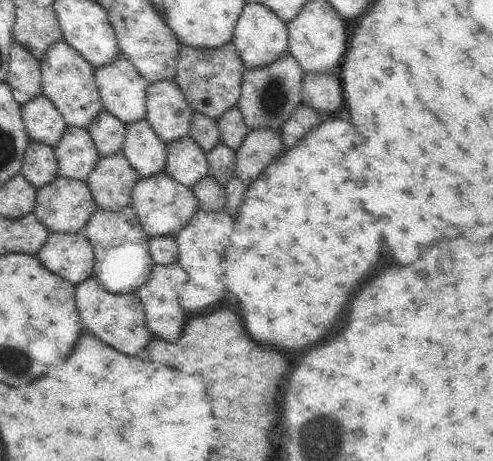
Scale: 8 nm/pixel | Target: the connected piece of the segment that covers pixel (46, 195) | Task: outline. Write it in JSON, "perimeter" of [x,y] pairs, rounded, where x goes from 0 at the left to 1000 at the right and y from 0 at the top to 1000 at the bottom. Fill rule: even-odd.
{"perimeter":[[[116,382],[114,390],[97,403],[89,403],[75,414],[73,447],[69,464],[77,482],[85,482],[101,508],[154,508],[168,503],[178,477],[195,460],[195,434],[178,408],[176,395],[166,395],[158,386],[134,386],[134,382]]]}

